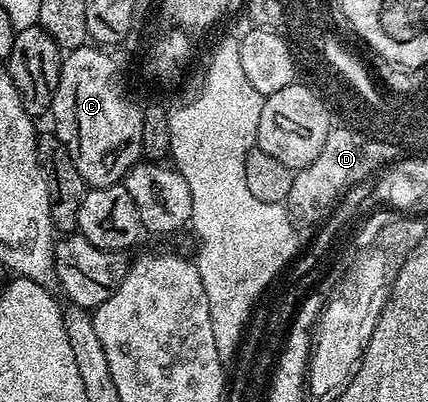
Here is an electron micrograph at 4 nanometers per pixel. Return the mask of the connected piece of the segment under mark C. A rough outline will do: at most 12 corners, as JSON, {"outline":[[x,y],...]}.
{"outline":[[99,47],[63,58],[49,110],[84,186],[143,157],[144,110]]}

